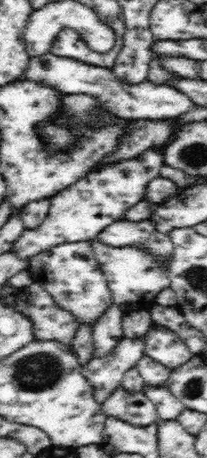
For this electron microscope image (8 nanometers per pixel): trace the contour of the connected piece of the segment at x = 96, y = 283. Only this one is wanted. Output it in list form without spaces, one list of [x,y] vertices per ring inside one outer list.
[[[90,241],[60,243],[28,260],[33,278],[52,296],[60,307],[69,311],[80,323],[94,323],[113,303],[100,264]]]

